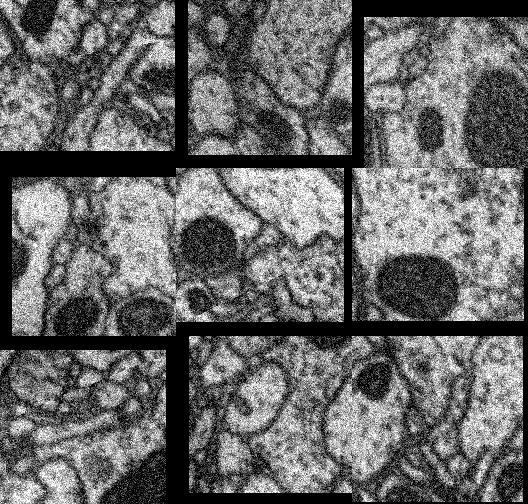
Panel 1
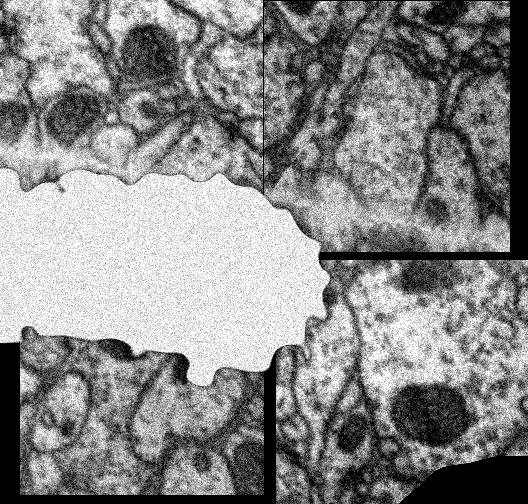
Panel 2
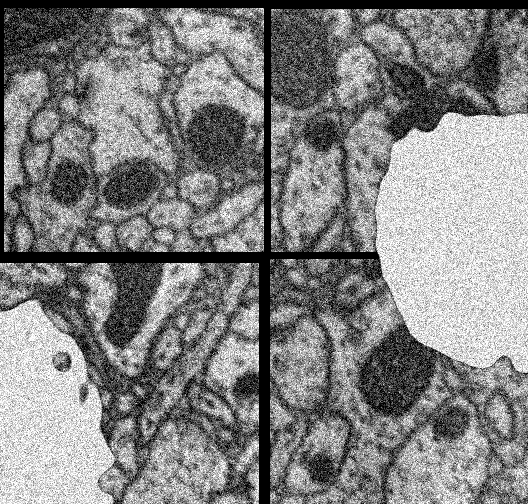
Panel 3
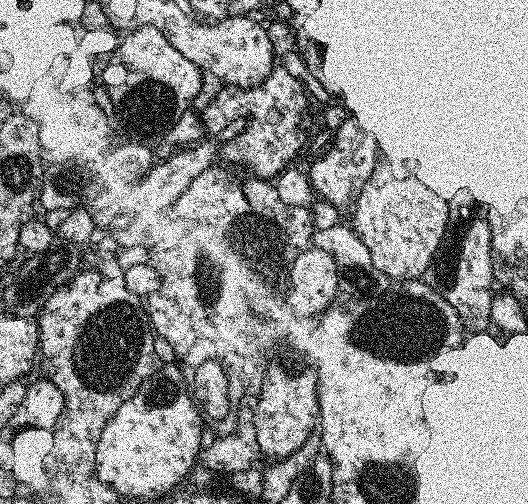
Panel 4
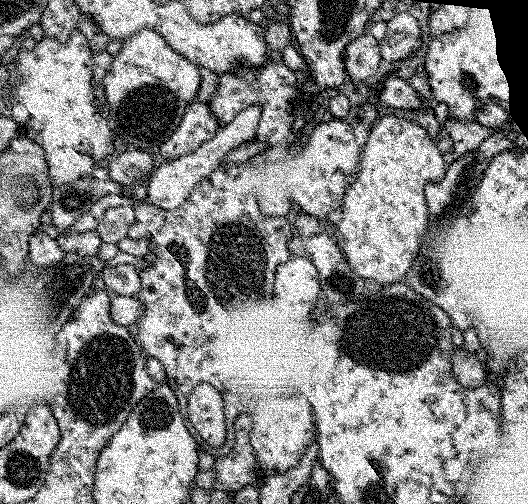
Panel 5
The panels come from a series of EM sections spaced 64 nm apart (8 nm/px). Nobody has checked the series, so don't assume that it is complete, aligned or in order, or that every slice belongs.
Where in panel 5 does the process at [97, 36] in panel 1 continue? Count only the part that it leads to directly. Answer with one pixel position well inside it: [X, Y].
[361, 59]

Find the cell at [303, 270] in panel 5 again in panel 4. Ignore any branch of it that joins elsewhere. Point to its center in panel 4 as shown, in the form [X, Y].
[313, 281]

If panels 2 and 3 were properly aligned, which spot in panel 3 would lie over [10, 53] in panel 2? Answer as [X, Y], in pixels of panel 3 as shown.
[82, 115]

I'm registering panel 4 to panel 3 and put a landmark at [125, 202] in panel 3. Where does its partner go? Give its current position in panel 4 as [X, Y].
[77, 191]

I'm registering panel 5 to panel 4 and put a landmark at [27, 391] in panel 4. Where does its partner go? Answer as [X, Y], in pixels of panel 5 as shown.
[24, 425]

